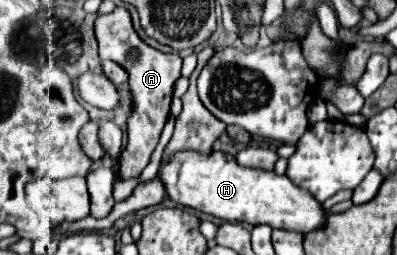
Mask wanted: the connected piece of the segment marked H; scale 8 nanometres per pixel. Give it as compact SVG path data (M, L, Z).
M175 152L161 166L159 180L163 182L169 200L227 222L247 222L253 226L267 224L271 228L307 234L321 228L327 218L321 204L307 190L297 188L287 176L239 166L237 158L225 152Z

